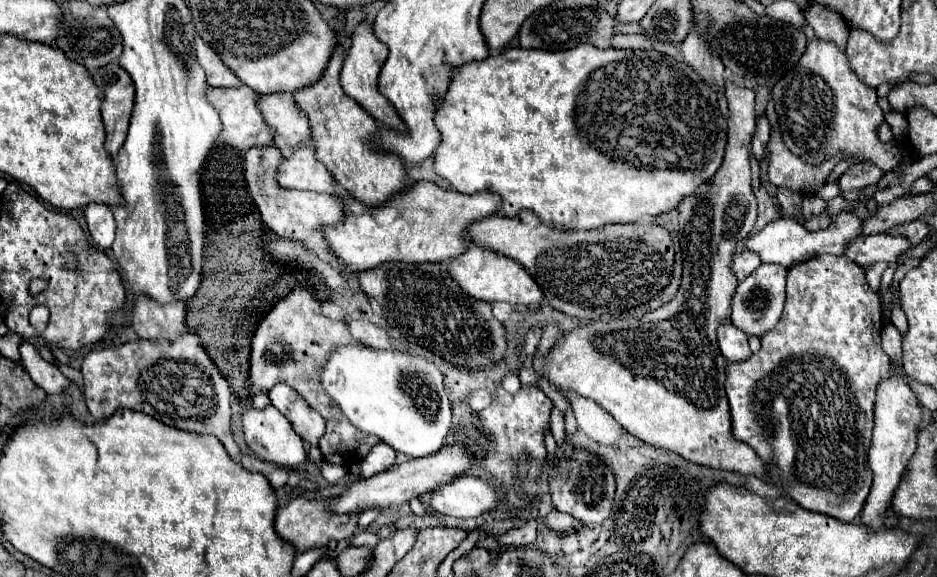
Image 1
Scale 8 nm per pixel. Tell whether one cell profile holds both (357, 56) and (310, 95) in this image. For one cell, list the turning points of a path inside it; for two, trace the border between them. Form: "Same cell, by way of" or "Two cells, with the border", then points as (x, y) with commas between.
Two cells, with the border (344, 58), (344, 64), (340, 73), (341, 86), (371, 116)

